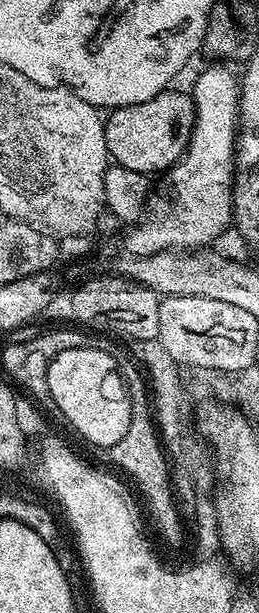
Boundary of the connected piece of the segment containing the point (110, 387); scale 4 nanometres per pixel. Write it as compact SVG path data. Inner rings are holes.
M77 347L63 350L52 359L48 367L48 387L52 393L52 406L88 441L103 451L110 451L129 431L131 395L124 373L113 357L105 351Z

